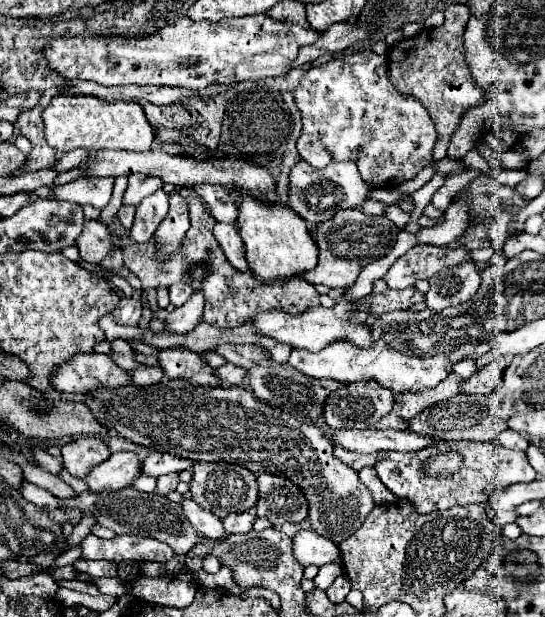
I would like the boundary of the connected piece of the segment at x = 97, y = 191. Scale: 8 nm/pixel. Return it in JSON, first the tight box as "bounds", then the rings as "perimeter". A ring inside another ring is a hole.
{"bounds":[51,178,114,208],"perimeter":[[[78,178],[74,182],[51,186],[52,196],[57,200],[92,204],[94,208],[104,208],[112,196],[114,178]]]}

